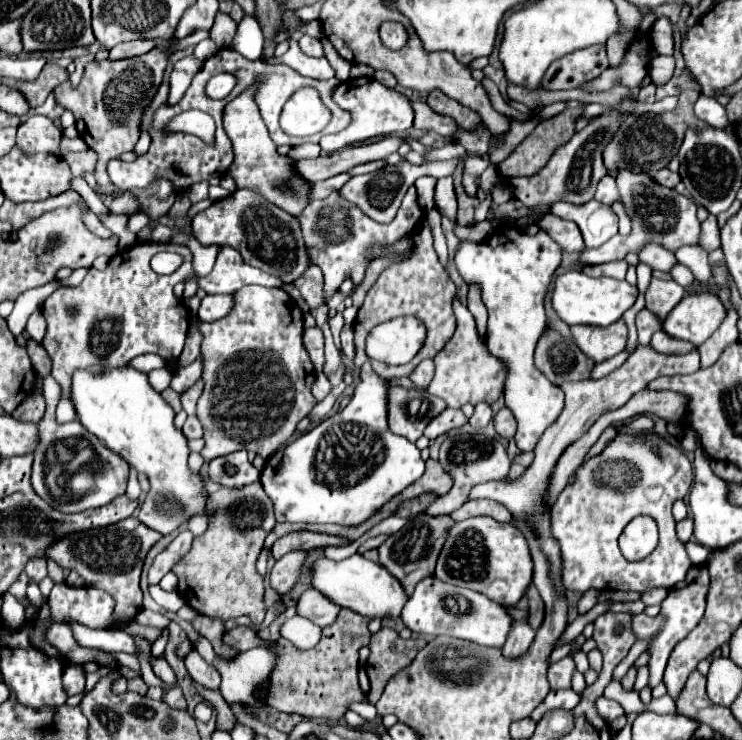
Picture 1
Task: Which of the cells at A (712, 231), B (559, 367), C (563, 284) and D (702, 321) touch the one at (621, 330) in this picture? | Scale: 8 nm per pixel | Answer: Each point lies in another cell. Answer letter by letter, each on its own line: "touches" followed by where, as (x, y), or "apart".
A: apart
B: touches (583, 352)
C: touches (596, 325)
D: apart

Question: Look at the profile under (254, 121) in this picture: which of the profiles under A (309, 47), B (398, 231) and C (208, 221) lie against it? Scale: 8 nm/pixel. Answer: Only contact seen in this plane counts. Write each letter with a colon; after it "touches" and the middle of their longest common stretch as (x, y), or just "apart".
A: apart
B: touches (303, 209)
C: touches (268, 200)

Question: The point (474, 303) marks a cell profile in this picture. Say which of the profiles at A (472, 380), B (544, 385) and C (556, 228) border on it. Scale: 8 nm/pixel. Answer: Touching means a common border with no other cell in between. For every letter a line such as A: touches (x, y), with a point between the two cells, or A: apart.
A: touches (474, 322)
B: touches (483, 304)
C: apart

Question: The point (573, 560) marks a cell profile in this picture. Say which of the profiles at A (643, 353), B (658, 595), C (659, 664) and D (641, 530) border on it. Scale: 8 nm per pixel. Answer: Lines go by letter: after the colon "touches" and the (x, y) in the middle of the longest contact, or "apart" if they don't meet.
A: touches (559, 550)
B: touches (655, 587)
C: touches (680, 582)
D: touches (625, 527)

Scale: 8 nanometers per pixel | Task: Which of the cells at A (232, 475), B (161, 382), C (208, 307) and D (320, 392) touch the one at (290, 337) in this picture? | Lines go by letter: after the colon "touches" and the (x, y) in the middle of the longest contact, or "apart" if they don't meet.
A: touches (228, 454)
B: apart
C: touches (220, 318)
D: touches (311, 391)

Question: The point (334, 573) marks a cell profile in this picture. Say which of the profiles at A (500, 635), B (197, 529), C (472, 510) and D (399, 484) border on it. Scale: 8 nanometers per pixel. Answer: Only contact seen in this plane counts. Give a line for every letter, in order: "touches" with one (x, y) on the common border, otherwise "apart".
A: touches (402, 608)
B: apart
C: apart
D: apart

